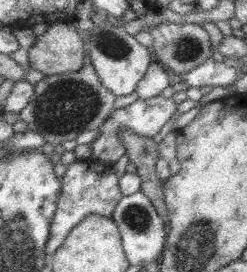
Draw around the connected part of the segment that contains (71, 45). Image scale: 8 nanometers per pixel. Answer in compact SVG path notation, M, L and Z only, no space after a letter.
M57 23L40 35L29 47L29 69L43 75L64 74L82 68L84 43L71 23Z

